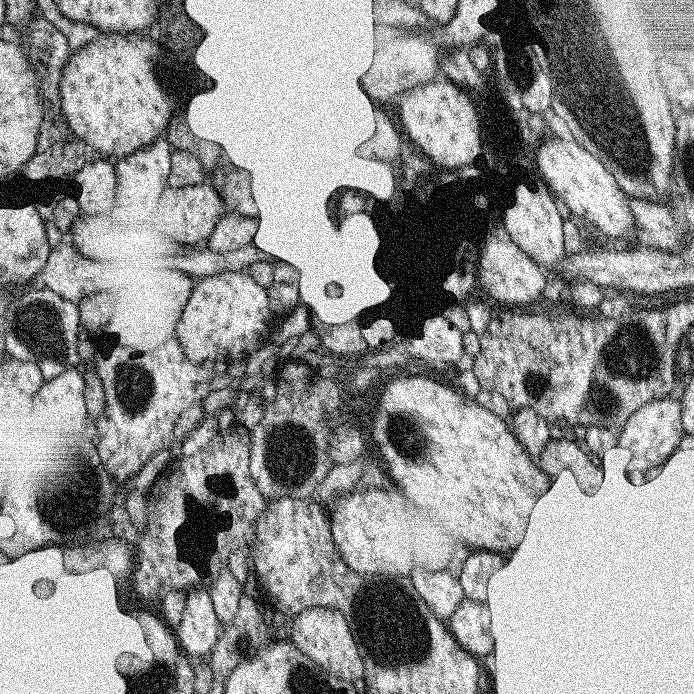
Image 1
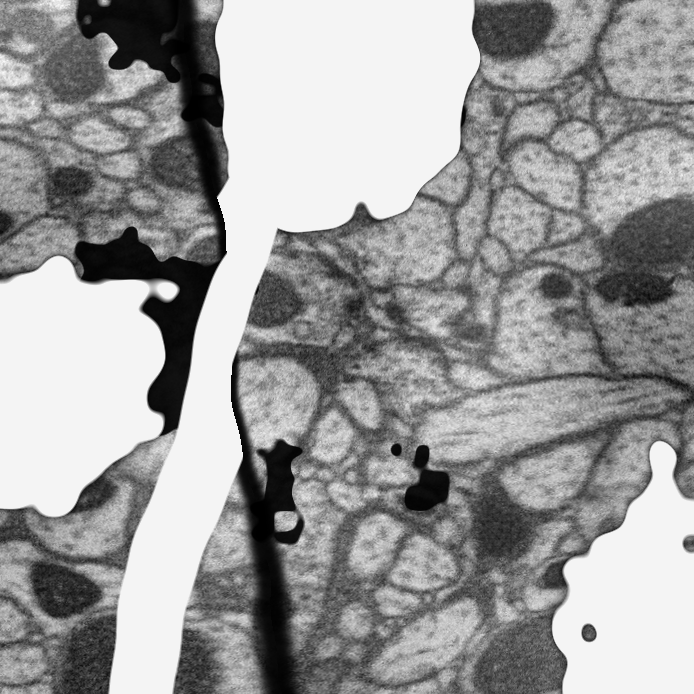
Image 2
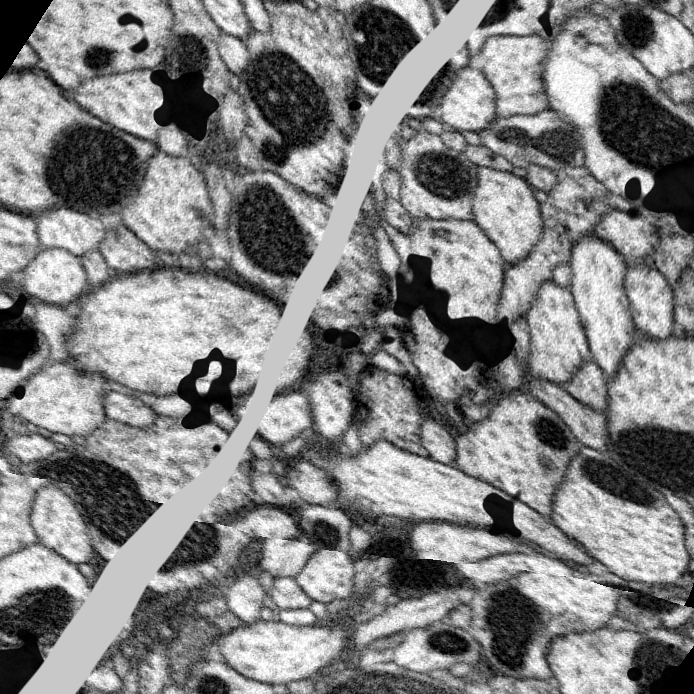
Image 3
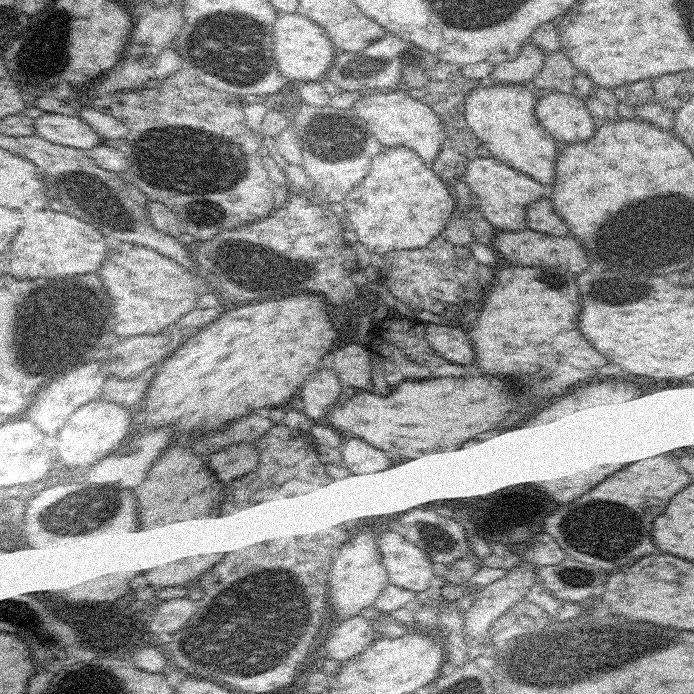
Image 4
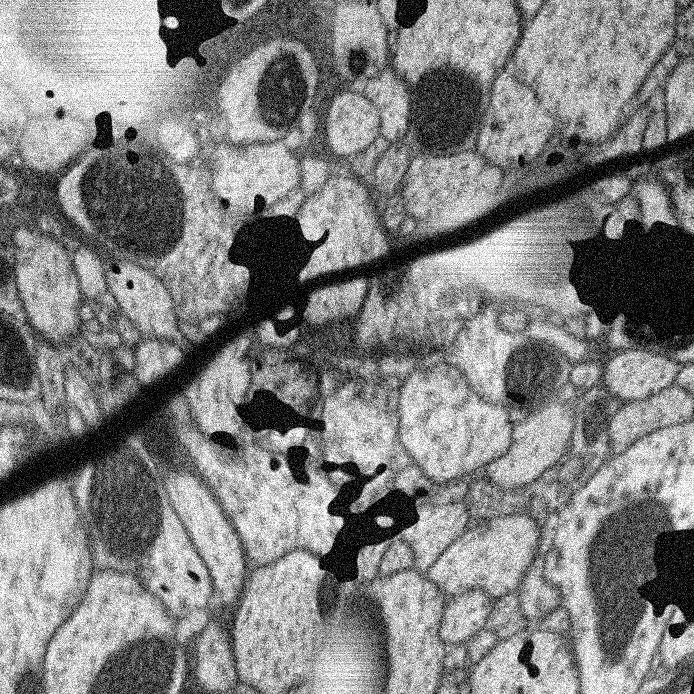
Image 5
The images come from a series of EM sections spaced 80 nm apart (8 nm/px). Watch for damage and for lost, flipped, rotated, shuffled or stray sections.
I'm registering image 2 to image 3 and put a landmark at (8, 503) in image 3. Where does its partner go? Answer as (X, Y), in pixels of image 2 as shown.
(235, 666)

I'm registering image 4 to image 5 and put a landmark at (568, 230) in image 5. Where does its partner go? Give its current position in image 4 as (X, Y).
(175, 149)

